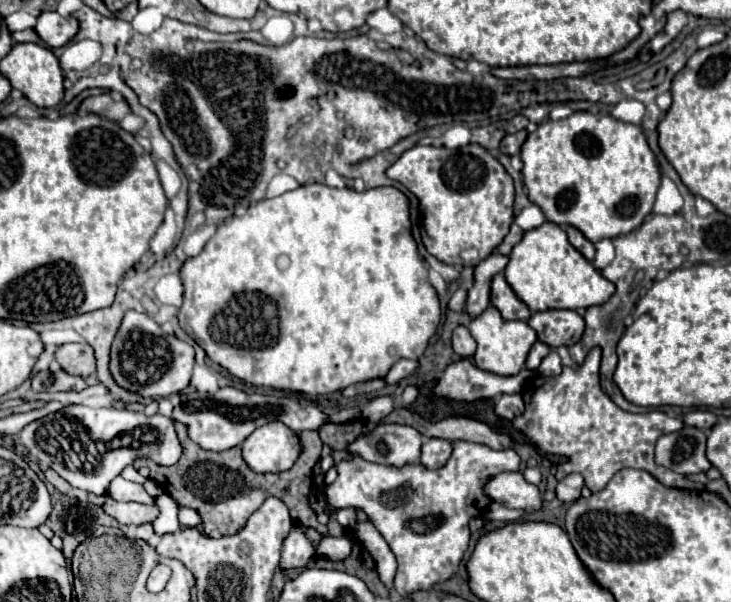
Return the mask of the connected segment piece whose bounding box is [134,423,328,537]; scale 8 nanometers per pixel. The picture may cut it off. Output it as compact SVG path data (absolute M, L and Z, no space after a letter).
M176 423L176 433L178 433L178 439L182 443L182 457L176 465L162 467L162 465L156 465L150 459L136 459L134 467L136 469L148 467L150 469L150 479L154 479L166 493L172 493L172 497L182 507L196 509L202 517L204 533L208 537L226 537L226 535L238 533L246 525L248 517L270 495L280 497L288 505L290 517L292 517L294 523L312 527L312 529L320 531L322 535L328 533L326 525L318 523L316 513L308 507L308 493L310 493L310 487L312 487L312 469L318 463L320 449L322 449L322 441L320 441L316 431L302 431L300 433L300 439L304 443L304 451L300 453L300 457L298 457L298 461L294 463L292 469L288 469L284 473L276 473L276 475L254 473L246 465L246 461L242 459L240 447L232 447L232 449L222 451L222 453L204 451L200 445L196 445L188 437L184 425Z

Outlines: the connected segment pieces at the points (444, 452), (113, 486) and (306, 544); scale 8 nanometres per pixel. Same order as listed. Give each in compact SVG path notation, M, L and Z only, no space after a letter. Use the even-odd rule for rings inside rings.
M426 439L422 445L422 455L420 455L420 463L426 469L440 469L448 457L452 453L452 445L444 439Z
M120 475L110 483L110 489L108 489L110 497L114 497L116 501L138 501L138 503L154 503L154 497L150 497L146 493L146 489L138 483L132 483L132 481L126 481L122 479Z
M294 525L284 541L280 567L304 567L314 555L314 543L304 535L304 531L298 525Z

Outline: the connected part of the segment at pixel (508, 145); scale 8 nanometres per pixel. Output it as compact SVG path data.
M518 131L514 135L506 135L500 141L500 151L504 155L516 155L516 153L520 153L520 147L522 147L524 139L526 139L526 131Z

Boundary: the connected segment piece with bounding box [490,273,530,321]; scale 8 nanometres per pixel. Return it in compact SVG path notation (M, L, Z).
M498 273L492 279L490 303L500 311L500 315L504 319L510 319L510 321L526 321L530 317L530 309L516 297L516 293L506 283L506 279L504 279L502 273Z

